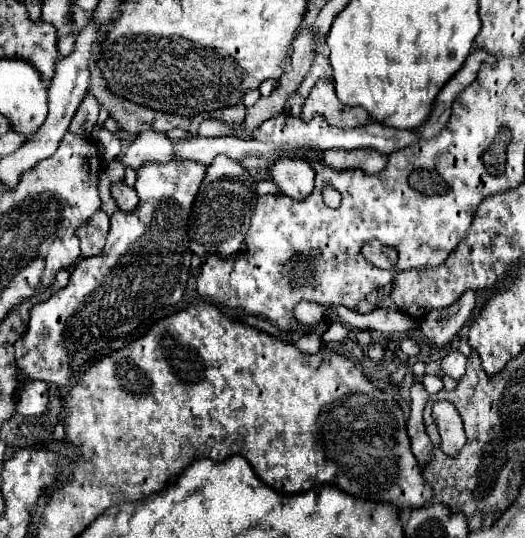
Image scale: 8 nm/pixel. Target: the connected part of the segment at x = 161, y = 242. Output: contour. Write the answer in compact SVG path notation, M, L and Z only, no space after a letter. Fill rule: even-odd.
M170 160L166 164L144 164L136 170L137 180L134 189L139 202L134 212L124 214L122 210L110 216L110 230L106 236L106 246L98 256L82 258L76 262L74 272L70 274L68 286L54 292L46 302L32 306L30 322L22 338L16 340L16 366L20 366L20 378L42 380L50 386L68 386L72 376L82 370L88 370L92 362L110 352L114 334L134 334L138 328L146 326L154 310L174 306L180 302L186 282L190 278L190 238L188 238L188 218L192 202L198 194L200 182L204 180L206 166L200 162L180 162Z

